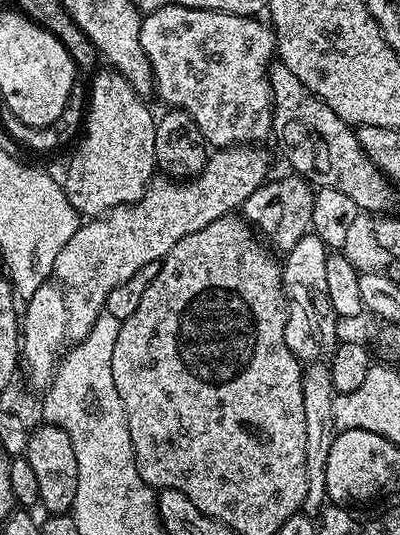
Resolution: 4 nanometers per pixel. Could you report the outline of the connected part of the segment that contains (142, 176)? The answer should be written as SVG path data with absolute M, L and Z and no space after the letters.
M109 66L103 68L92 73L93 81L87 87L83 135L72 149L69 173L63 177L63 187L71 206L85 218L104 216L112 208L135 203L147 190L158 167L155 112L145 105L146 101L123 74L114 72Z

